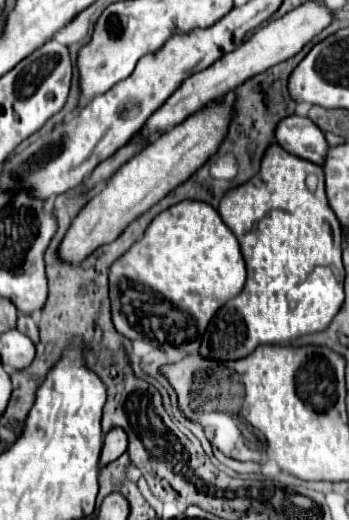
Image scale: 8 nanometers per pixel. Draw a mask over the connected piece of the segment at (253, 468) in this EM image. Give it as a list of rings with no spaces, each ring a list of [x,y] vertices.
[[[215,450],[215,458],[217,458],[221,464],[229,466],[231,470],[235,470],[235,472],[257,472],[257,470],[259,470],[257,464],[253,464],[253,462],[237,462],[237,460],[231,460],[231,458],[223,456],[219,450]]]

